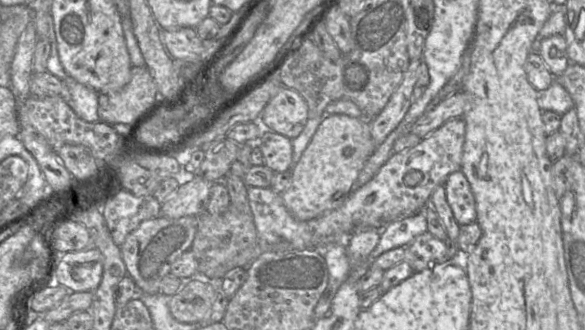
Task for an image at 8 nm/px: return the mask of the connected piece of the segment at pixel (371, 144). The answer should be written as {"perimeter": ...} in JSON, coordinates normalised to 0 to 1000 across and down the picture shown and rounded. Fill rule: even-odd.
{"perimeter":[[[588,345],[554,348],[528,439],[499,512],[494,567],[480,585],[485,621],[501,658],[513,670],[538,664],[579,627],[602,585],[602,564],[615,518],[644,445],[632,403],[632,364],[636,361],[612,361]]]}

